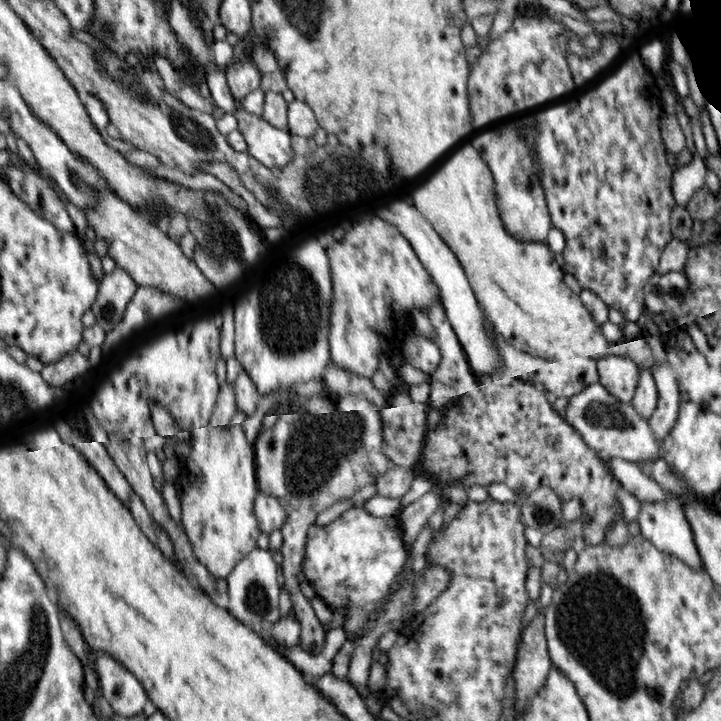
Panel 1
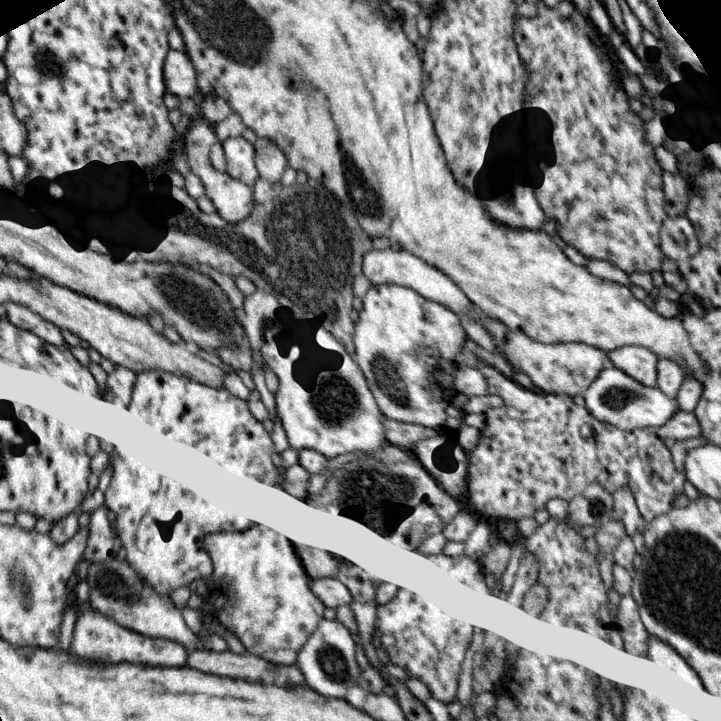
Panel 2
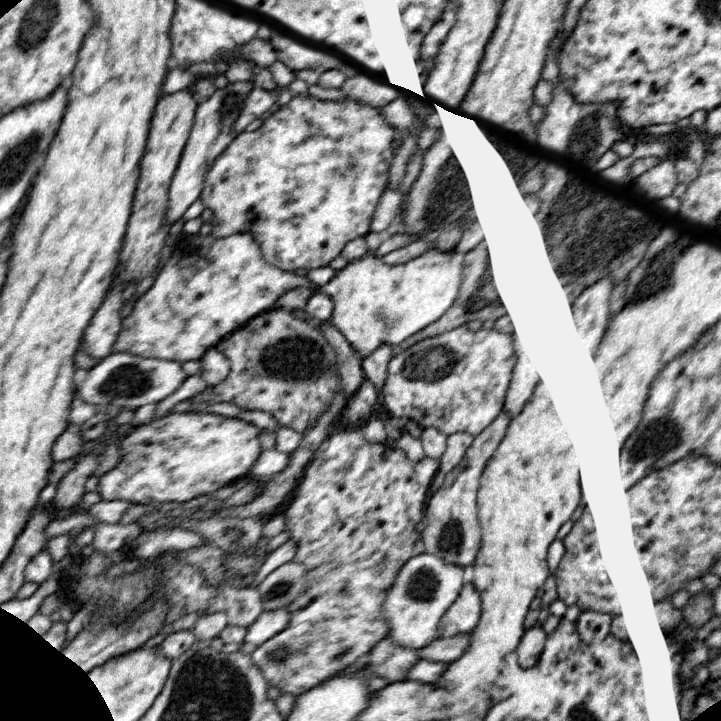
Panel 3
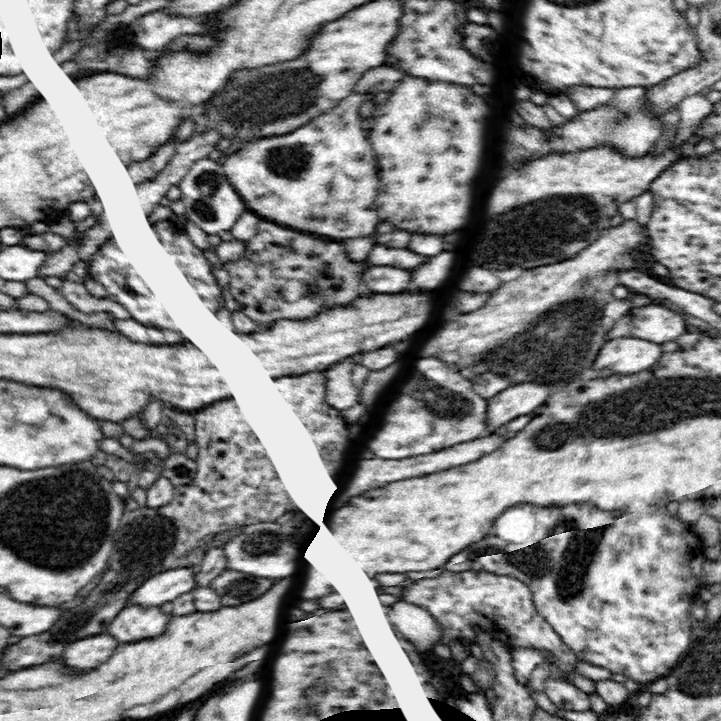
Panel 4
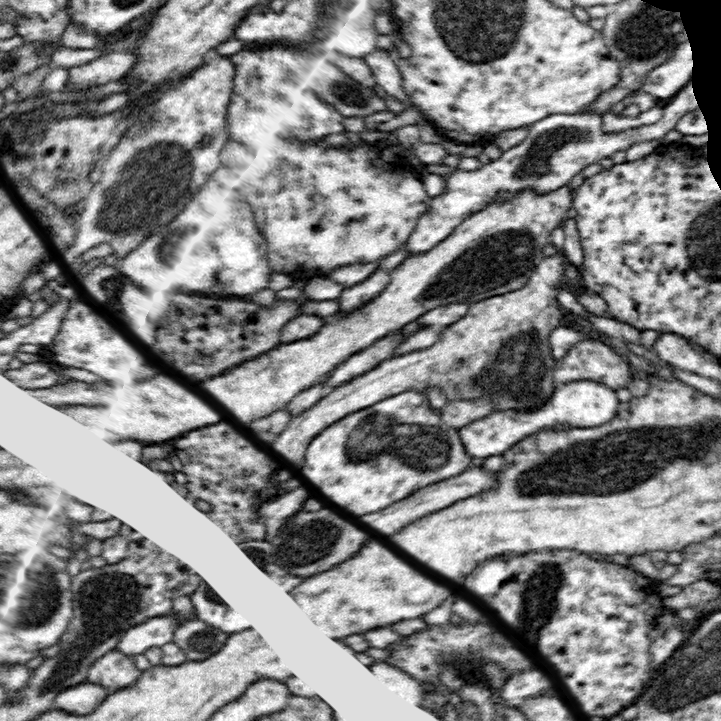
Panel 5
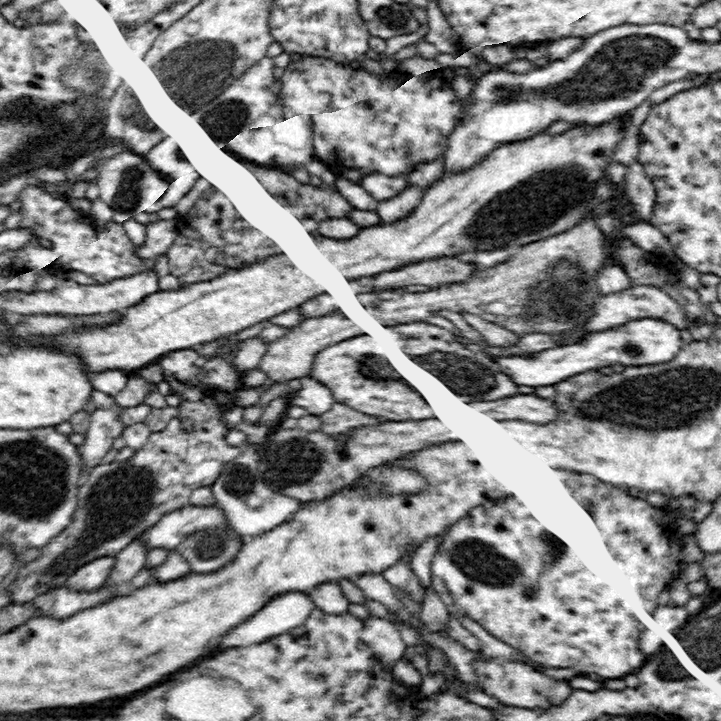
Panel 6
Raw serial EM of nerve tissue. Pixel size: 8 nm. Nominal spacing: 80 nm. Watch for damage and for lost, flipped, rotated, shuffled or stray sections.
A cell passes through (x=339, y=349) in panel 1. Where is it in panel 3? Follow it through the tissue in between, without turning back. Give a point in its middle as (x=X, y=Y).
(x=459, y=379)

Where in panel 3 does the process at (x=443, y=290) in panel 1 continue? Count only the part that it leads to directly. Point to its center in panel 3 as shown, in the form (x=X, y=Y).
(x=590, y=307)

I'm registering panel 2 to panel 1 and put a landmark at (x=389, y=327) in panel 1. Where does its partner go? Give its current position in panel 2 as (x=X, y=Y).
(x=426, y=375)

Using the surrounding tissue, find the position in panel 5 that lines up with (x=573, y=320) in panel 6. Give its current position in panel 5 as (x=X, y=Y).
(x=524, y=376)

